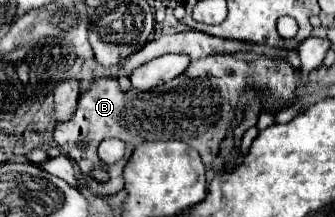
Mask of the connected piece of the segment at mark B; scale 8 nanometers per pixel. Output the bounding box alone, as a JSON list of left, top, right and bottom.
[53,54,299,196]

